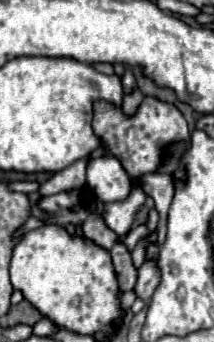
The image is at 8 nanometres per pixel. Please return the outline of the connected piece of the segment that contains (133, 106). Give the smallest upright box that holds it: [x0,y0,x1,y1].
[122,86,143,115]

